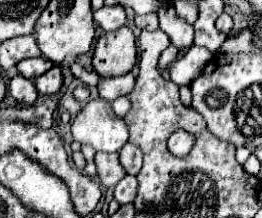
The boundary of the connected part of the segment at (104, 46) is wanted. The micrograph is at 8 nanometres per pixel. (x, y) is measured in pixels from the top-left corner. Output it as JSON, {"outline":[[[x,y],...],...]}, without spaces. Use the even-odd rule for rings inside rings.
{"outline":[[[122,26],[116,32],[102,34],[94,48],[92,66],[102,78],[122,76],[132,70],[136,62],[136,38]]]}

